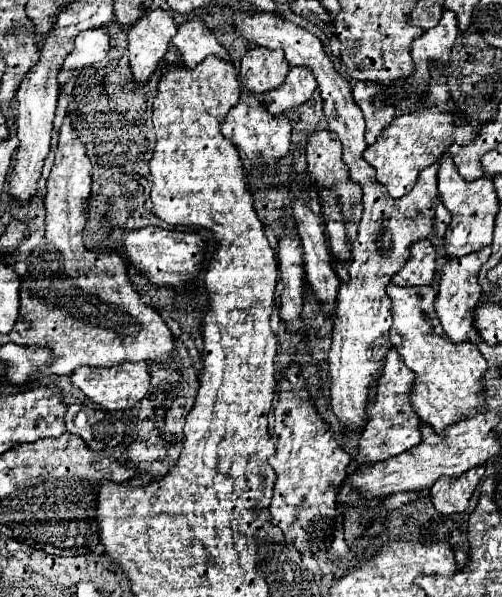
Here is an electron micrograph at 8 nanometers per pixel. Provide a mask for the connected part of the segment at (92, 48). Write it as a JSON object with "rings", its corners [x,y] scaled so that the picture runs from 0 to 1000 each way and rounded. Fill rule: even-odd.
{"rings":[[[189,47],[157,57],[149,84],[129,97],[125,117],[165,114],[201,104],[217,87],[217,54],[209,47]]]}

